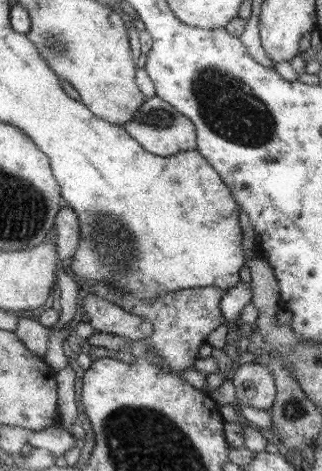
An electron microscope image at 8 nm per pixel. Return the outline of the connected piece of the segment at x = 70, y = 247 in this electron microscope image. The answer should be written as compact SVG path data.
M67 204L61 207L54 220L57 233L56 242L57 256L61 263L71 260L79 244L79 223L75 211Z

